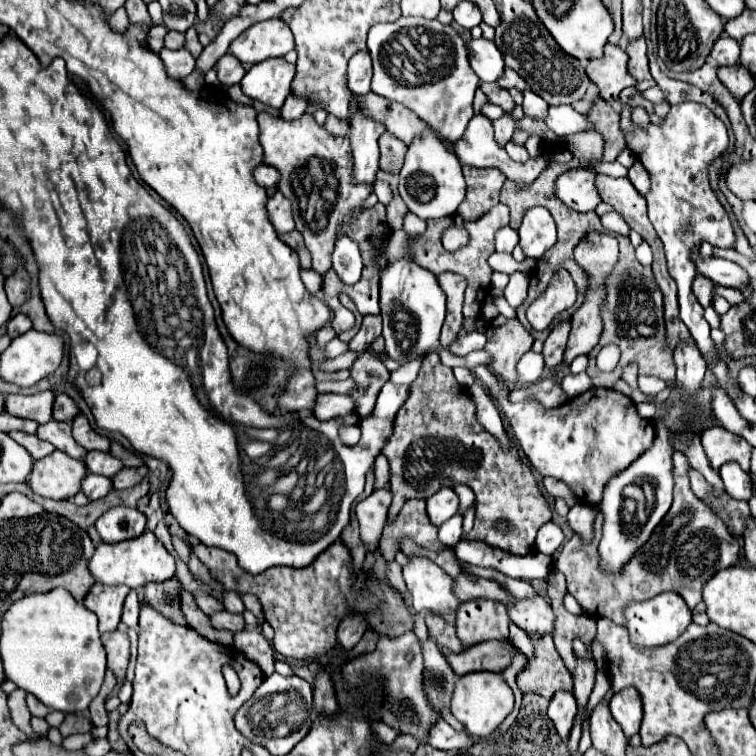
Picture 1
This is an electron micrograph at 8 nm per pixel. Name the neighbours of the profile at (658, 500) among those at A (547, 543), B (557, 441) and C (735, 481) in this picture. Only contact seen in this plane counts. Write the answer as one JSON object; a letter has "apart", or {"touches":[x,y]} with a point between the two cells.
{"A":"apart","B":{"touches":[628,466]},"C":"apart"}

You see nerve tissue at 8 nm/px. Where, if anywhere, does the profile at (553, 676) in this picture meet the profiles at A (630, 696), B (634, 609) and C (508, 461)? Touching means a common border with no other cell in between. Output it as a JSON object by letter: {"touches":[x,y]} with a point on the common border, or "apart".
{"A":"apart","B":"apart","C":"apart"}

